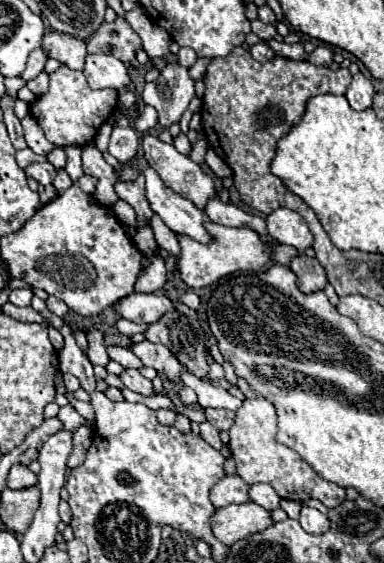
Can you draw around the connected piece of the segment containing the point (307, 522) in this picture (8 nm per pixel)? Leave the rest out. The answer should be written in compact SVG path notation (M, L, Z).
M302 506L300 526L302 526L306 532L310 532L310 534L324 534L324 532L330 528L330 520L328 520L328 516L324 516L322 512L318 512L316 508Z

